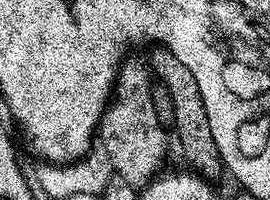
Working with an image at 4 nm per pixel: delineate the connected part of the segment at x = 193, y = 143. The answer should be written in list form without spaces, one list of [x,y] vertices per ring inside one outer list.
[[[156,46],[151,49],[152,60],[150,59],[150,72],[153,77],[170,90],[170,99],[174,102],[174,140],[180,143],[184,151],[184,160],[189,169],[198,176],[203,176],[209,182],[216,182],[220,172],[225,171],[222,158],[218,154],[218,142],[216,141],[216,130],[208,117],[208,104],[202,102],[202,93],[198,90],[198,78],[190,74],[188,69],[171,50],[163,46]]]

